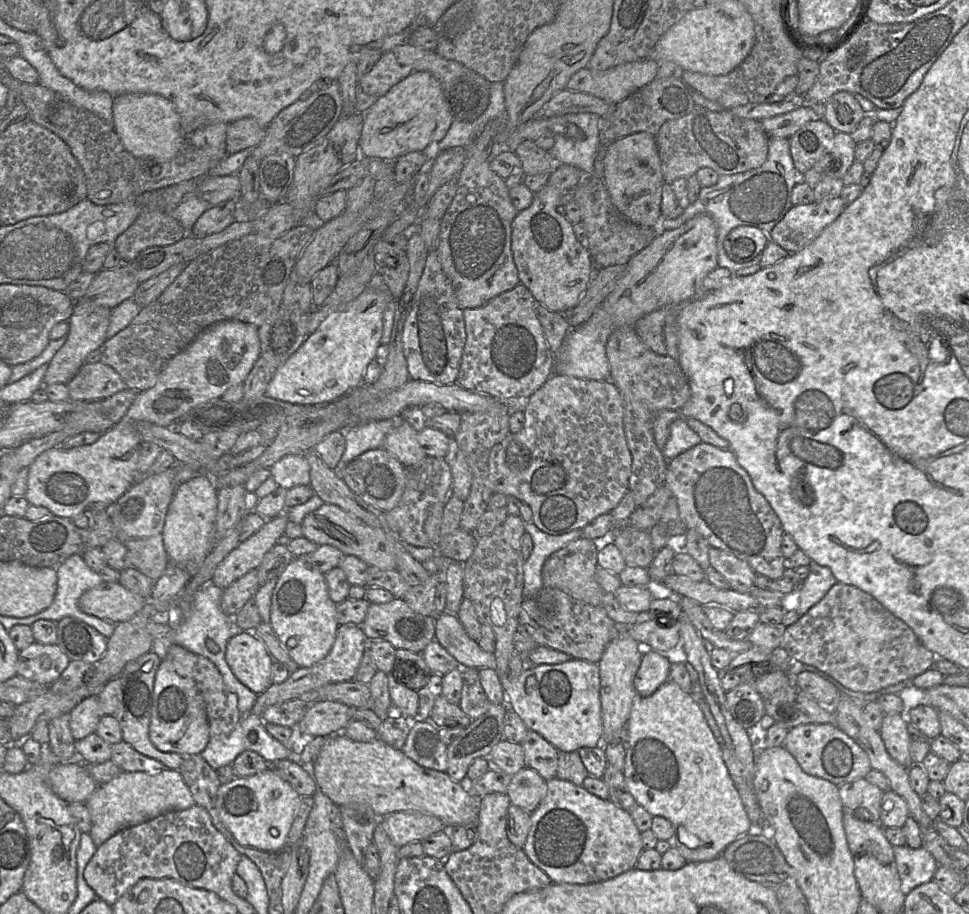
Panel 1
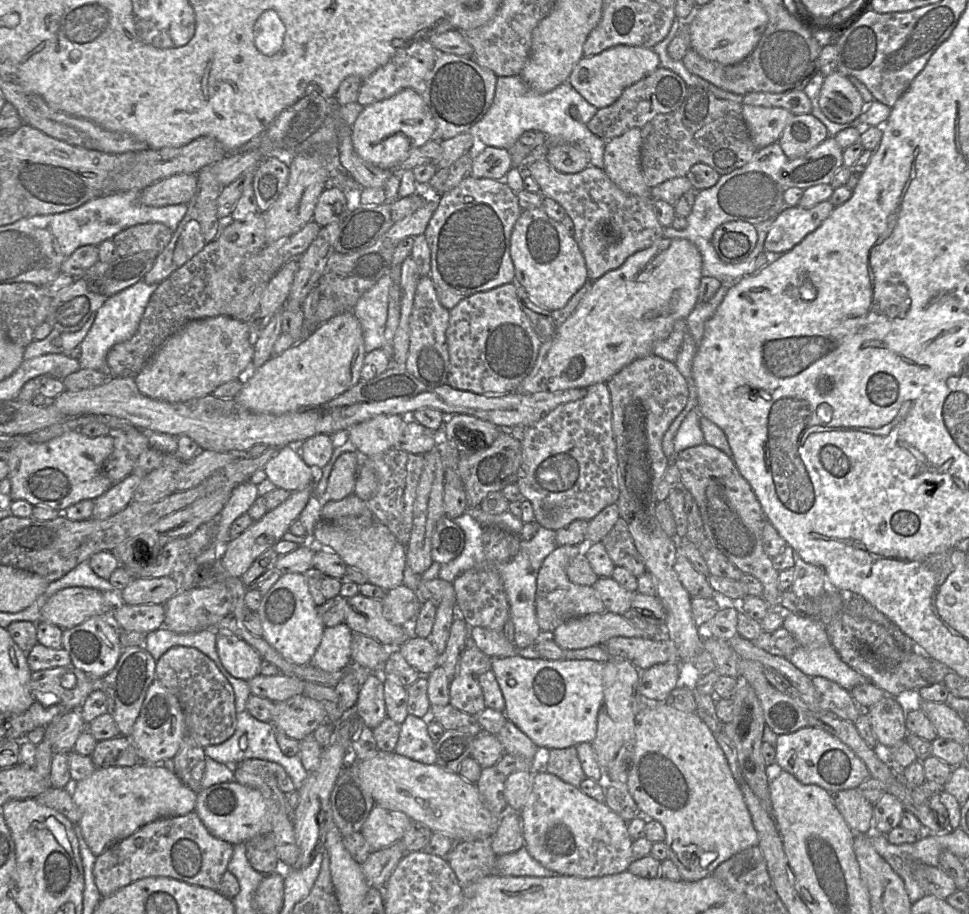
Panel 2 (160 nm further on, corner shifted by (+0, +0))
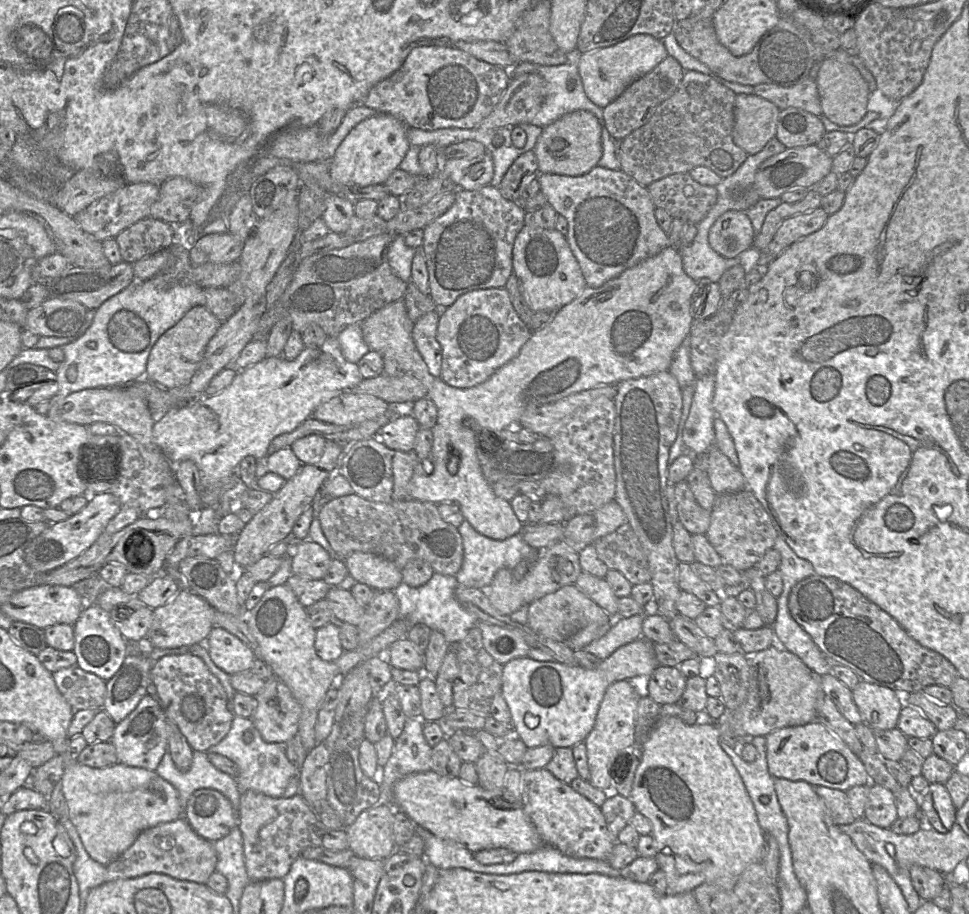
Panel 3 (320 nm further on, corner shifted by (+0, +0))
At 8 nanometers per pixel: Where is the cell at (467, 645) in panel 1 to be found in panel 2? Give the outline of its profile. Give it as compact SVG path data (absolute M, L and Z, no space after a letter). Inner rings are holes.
M518 654L491 658L491 670L504 697L506 718L538 748L563 749L592 743L604 698L603 671L607 662L527 659Z

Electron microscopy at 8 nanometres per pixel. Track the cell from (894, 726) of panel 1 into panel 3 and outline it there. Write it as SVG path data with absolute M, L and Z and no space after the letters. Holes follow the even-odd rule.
M860 680L852 689L852 696L862 721L870 728L890 730L897 727L904 706L902 695L890 688Z

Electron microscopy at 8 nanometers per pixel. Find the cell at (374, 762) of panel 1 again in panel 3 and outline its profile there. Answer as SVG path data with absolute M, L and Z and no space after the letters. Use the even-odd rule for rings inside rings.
M433 770L427 772L413 773L400 779L393 789L396 807L403 811L417 825L426 829L433 835L454 841L465 846L472 853L485 849L504 848L517 854L533 852L544 845L539 834L535 830L523 808L513 807L508 800L501 802L501 806L492 806L489 800L475 793L483 793L478 784L469 785L460 778L454 776L443 776Z

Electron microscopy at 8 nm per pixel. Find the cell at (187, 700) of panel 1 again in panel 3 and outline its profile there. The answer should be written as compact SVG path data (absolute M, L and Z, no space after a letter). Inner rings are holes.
M146 694L137 707L116 724L110 741L116 749L118 763L155 771L168 751L167 715L160 701L156 697Z

